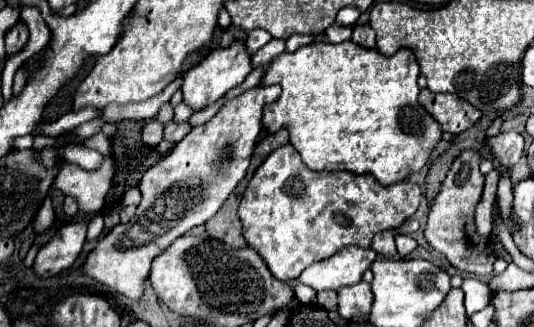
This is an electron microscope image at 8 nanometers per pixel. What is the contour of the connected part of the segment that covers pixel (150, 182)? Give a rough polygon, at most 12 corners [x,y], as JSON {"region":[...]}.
{"region":[[254,86],[140,180],[128,224],[84,272],[138,300],[152,260],[210,220],[246,176],[262,108]]}

